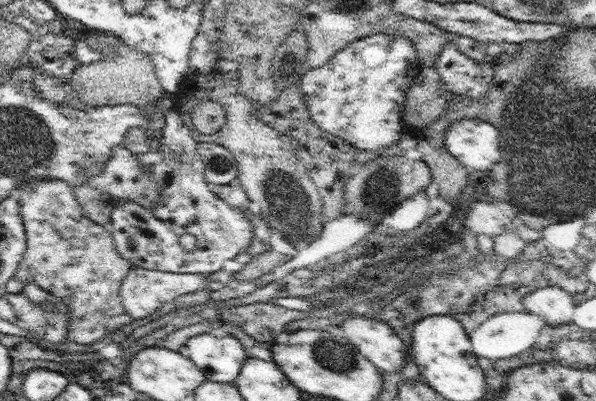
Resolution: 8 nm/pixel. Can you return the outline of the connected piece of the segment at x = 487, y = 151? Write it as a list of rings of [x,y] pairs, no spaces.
[[[476,117],[455,120],[446,131],[445,145],[468,171],[486,172],[500,158],[500,130]]]

